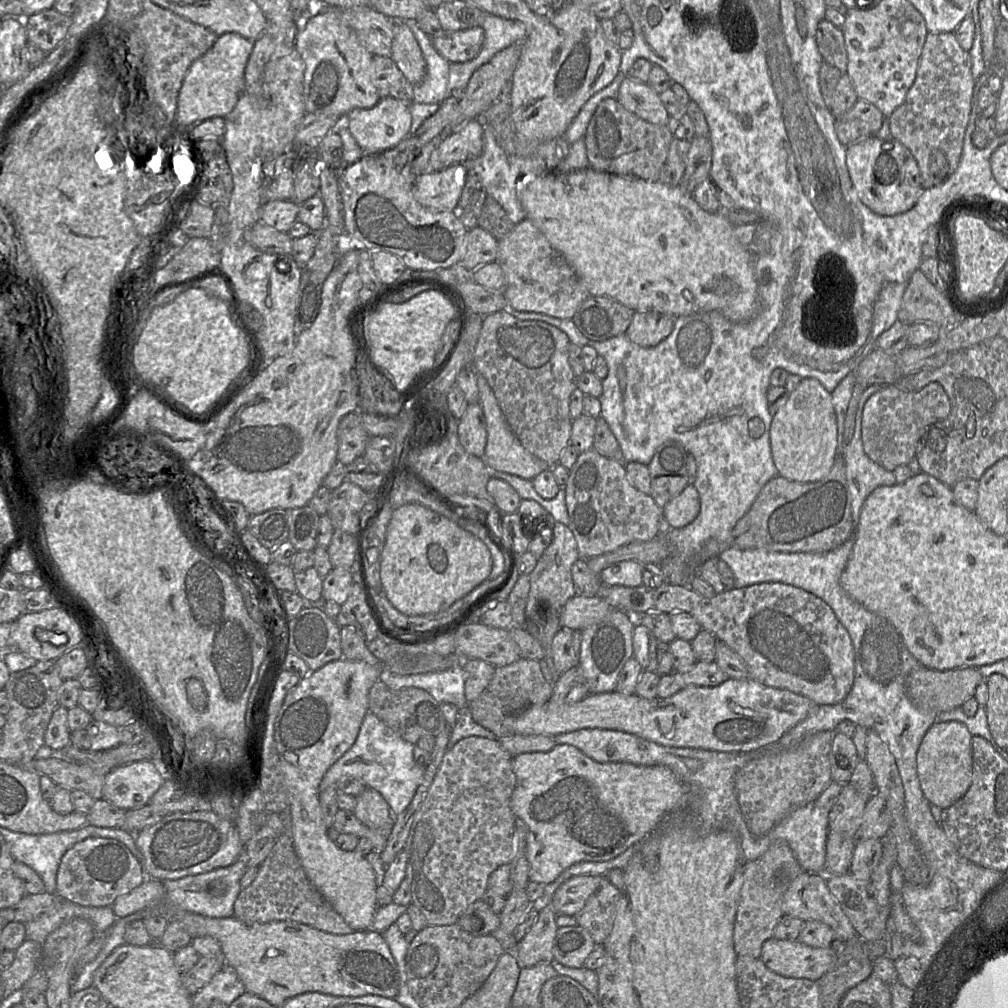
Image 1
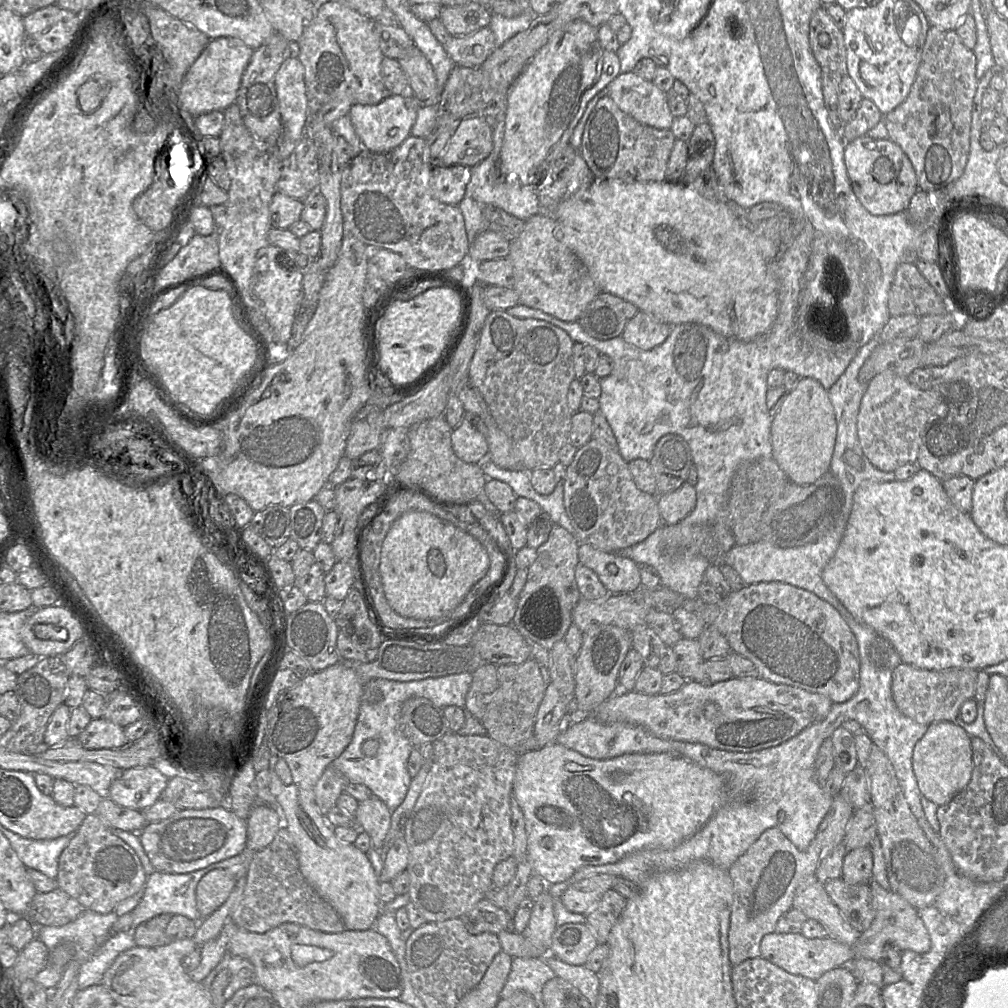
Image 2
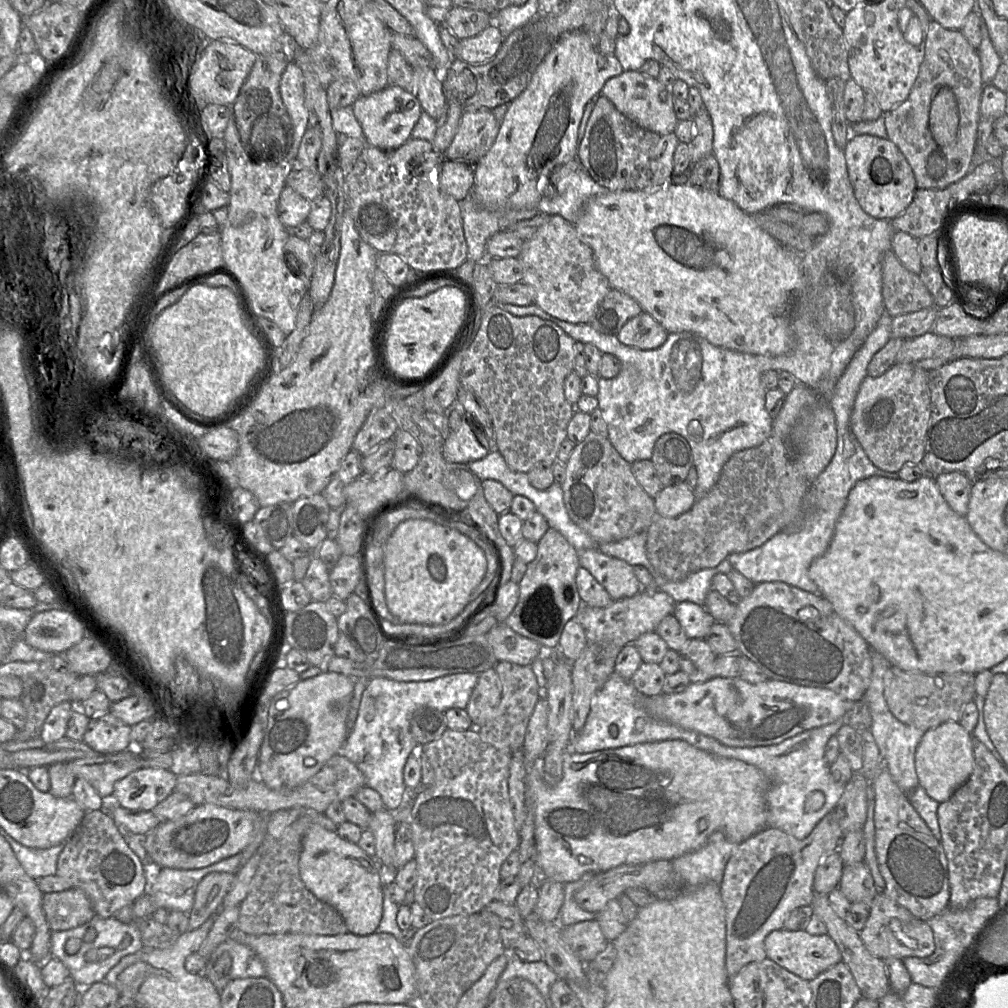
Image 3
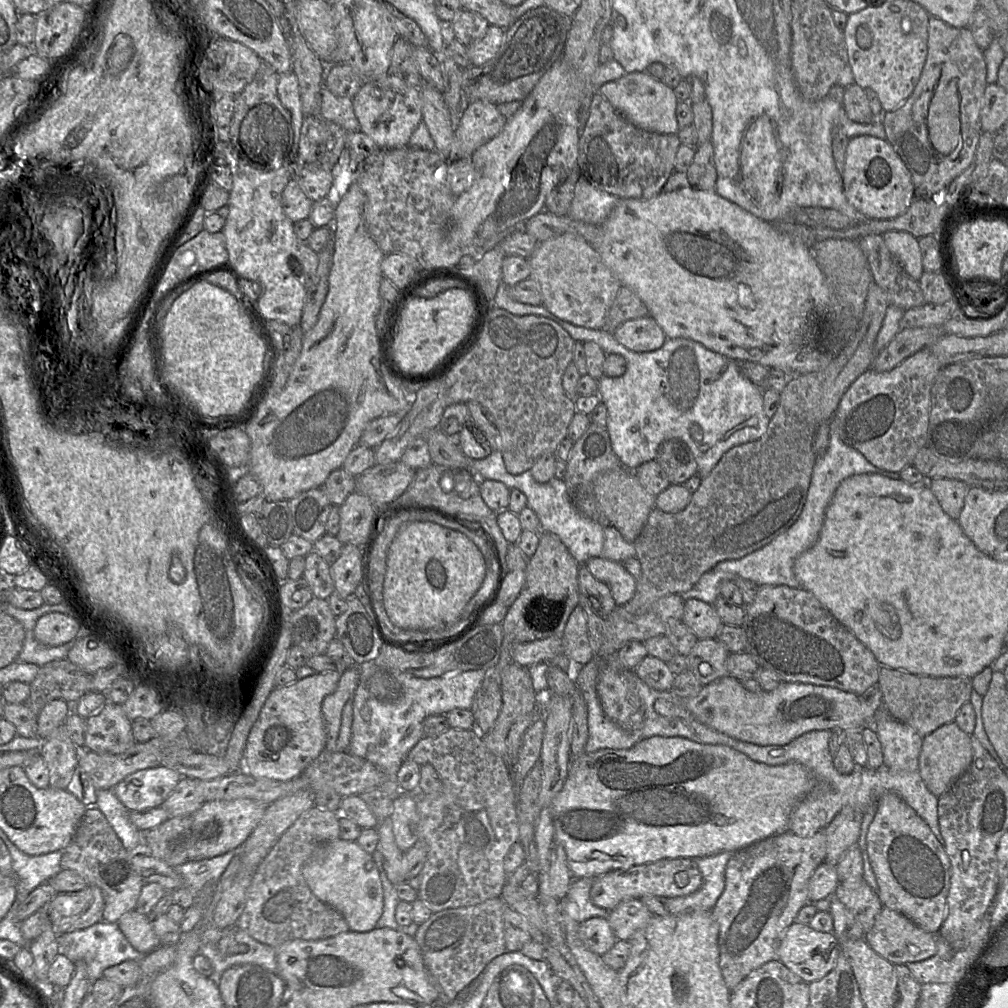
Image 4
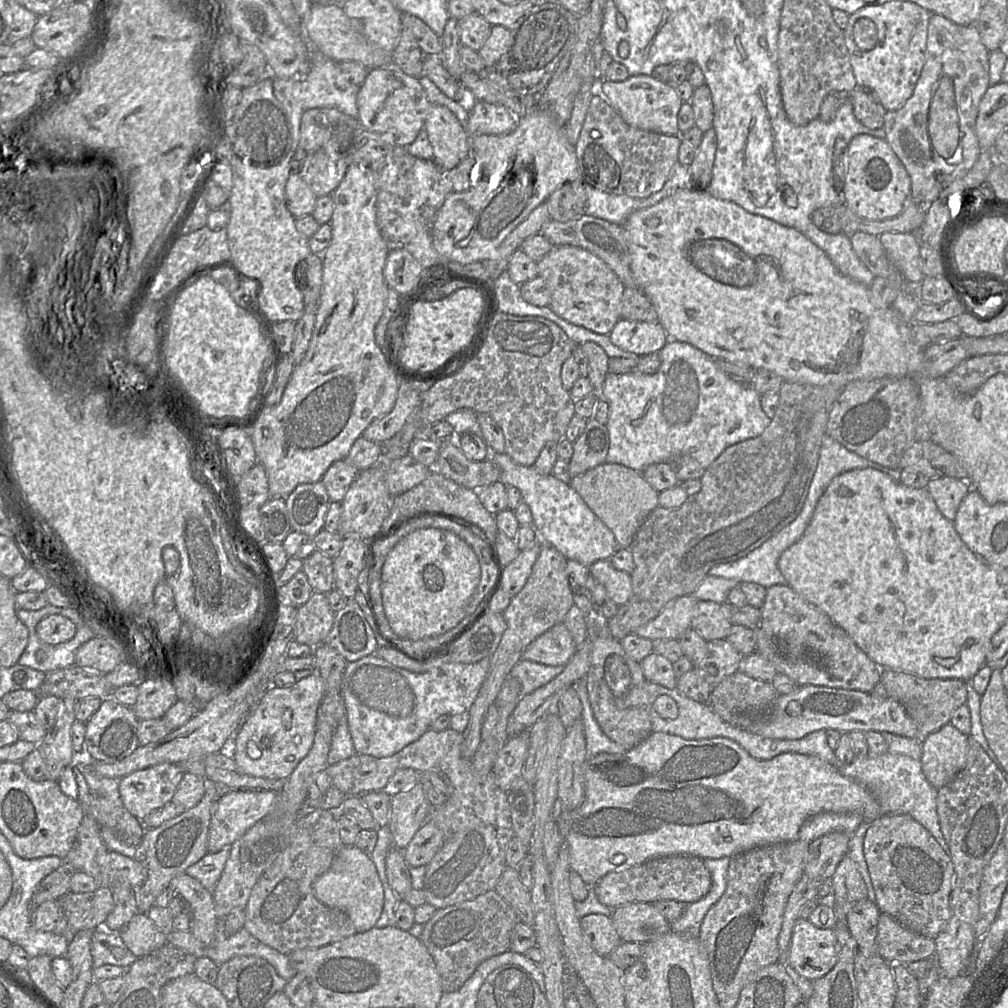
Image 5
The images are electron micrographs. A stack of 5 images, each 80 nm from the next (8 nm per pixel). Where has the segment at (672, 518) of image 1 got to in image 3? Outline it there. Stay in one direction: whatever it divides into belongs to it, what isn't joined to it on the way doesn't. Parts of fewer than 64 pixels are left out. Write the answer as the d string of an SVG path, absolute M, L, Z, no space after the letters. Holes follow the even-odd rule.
M683 482L663 487L654 501L656 513L667 518L674 518L687 512L695 503L696 497L694 490Z

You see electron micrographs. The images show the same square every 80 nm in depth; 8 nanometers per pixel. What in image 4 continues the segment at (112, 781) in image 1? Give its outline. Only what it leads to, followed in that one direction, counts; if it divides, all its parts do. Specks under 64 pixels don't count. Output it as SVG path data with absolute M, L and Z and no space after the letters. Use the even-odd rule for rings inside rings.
M157 766L130 774L113 791L127 810L143 812L160 807L181 778L175 770Z

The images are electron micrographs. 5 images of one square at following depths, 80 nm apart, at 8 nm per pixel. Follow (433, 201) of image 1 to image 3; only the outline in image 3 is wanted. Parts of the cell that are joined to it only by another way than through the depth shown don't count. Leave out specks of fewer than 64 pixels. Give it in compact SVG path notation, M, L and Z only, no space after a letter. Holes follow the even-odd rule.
M444 160L439 169L440 189L461 201L471 194L474 165L462 161Z

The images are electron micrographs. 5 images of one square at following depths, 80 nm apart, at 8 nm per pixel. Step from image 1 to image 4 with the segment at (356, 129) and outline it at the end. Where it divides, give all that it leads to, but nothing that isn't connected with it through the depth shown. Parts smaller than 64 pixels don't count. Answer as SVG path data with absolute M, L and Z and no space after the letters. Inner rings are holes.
M392 73L367 79L362 83L353 97L354 113L361 131L368 135L380 149L407 146L412 133L422 122L420 87L409 85Z

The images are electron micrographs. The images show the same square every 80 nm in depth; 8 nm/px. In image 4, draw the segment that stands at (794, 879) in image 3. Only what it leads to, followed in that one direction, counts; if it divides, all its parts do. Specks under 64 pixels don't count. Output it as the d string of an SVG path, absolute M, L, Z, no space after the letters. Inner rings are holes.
M821 830L810 837L799 837L796 834L786 831L781 834L777 834L756 842L744 849L741 849L735 853L733 853L732 857L728 861L725 870L725 888L721 896L718 898L717 902L710 910L712 916L716 920L719 926L719 934L718 934L718 946L719 946L719 966L721 969L721 973L727 988L732 991L734 990L738 984L744 980L753 970L761 967L767 962L777 959L777 950L778 946L784 936L787 928L795 921L795 917L799 910L806 905L807 903L813 903L809 901L809 881L816 870L816 868L825 861L825 857L827 854L827 837L825 835L824 830Z

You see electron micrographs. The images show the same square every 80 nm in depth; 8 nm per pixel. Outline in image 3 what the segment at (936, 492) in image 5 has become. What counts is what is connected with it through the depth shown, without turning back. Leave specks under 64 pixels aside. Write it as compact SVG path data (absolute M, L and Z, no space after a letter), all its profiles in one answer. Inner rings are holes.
M949 472L936 476L935 482L949 507L966 516L973 481L960 472Z

